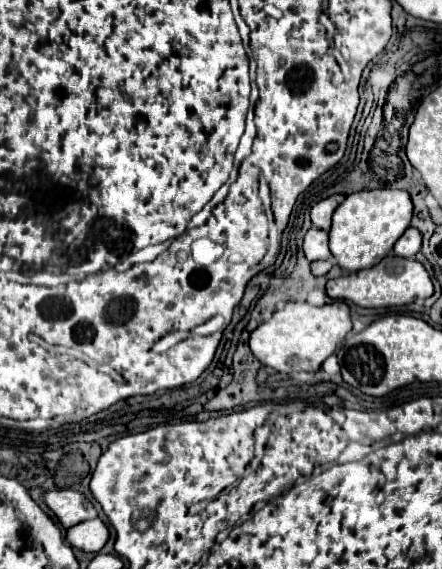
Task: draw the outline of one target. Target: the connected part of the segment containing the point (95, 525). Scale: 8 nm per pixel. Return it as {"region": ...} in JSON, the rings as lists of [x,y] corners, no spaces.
{"region":[[[100,518],[80,522],[66,530],[66,540],[74,548],[80,548],[84,552],[100,552],[108,538],[110,538],[108,526]]]}

